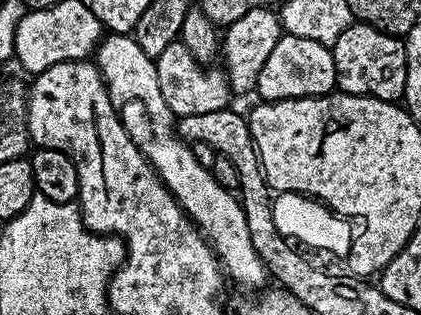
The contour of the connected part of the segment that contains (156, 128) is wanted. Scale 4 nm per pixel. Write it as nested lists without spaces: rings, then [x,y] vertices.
[[[109,34],[97,46],[95,63],[105,79],[105,89],[109,91],[114,105],[142,104],[146,114],[153,119],[153,140],[143,144],[145,158],[153,165],[154,172],[161,177],[186,216],[209,241],[228,279],[230,276],[237,284],[246,284],[252,290],[260,289],[266,283],[267,273],[259,254],[255,254],[255,246],[251,246],[251,230],[247,230],[247,218],[241,209],[240,199],[219,186],[210,169],[195,162],[192,147],[177,135],[173,111],[167,102],[163,102],[163,94],[159,94],[159,74],[154,57],[143,54],[132,35]]]

